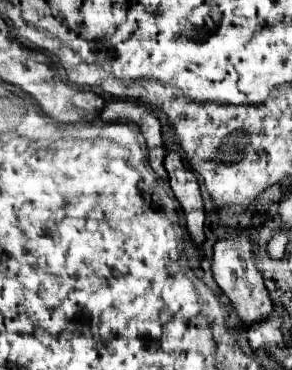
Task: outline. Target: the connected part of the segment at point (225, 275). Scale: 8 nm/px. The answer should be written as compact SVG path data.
M217 241L213 251L213 277L223 293L231 299L235 313L241 319L241 327L249 329L251 325L255 325L255 321L259 321L259 317L267 317L267 313L271 313L271 299L263 285L263 277L255 269L255 255L251 251L251 245L245 249L247 259L241 259L235 249L235 241Z

